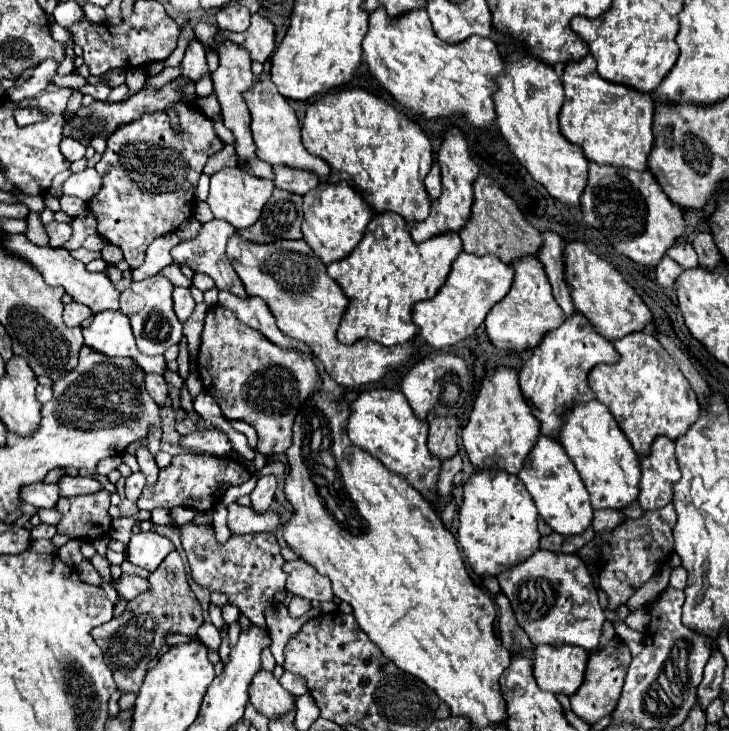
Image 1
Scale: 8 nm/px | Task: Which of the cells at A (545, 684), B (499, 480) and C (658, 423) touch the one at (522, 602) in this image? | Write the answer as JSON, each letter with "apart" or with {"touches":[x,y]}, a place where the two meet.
{"A":{"touches":[564,643]},"B":{"touches":[518,563]},"C":"apart"}

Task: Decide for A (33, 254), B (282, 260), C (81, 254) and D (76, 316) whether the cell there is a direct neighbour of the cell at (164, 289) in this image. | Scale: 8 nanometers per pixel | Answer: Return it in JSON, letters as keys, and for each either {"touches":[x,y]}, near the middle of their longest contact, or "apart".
{"A":{"touches":[119,301]},"B":"apart","C":"apart","D":"apart"}

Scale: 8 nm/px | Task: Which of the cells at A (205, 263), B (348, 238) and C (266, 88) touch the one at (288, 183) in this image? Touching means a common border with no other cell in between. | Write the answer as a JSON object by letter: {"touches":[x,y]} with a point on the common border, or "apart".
{"A":"apart","B":{"touches":[312,190]},"C":{"touches":[300,169]}}

